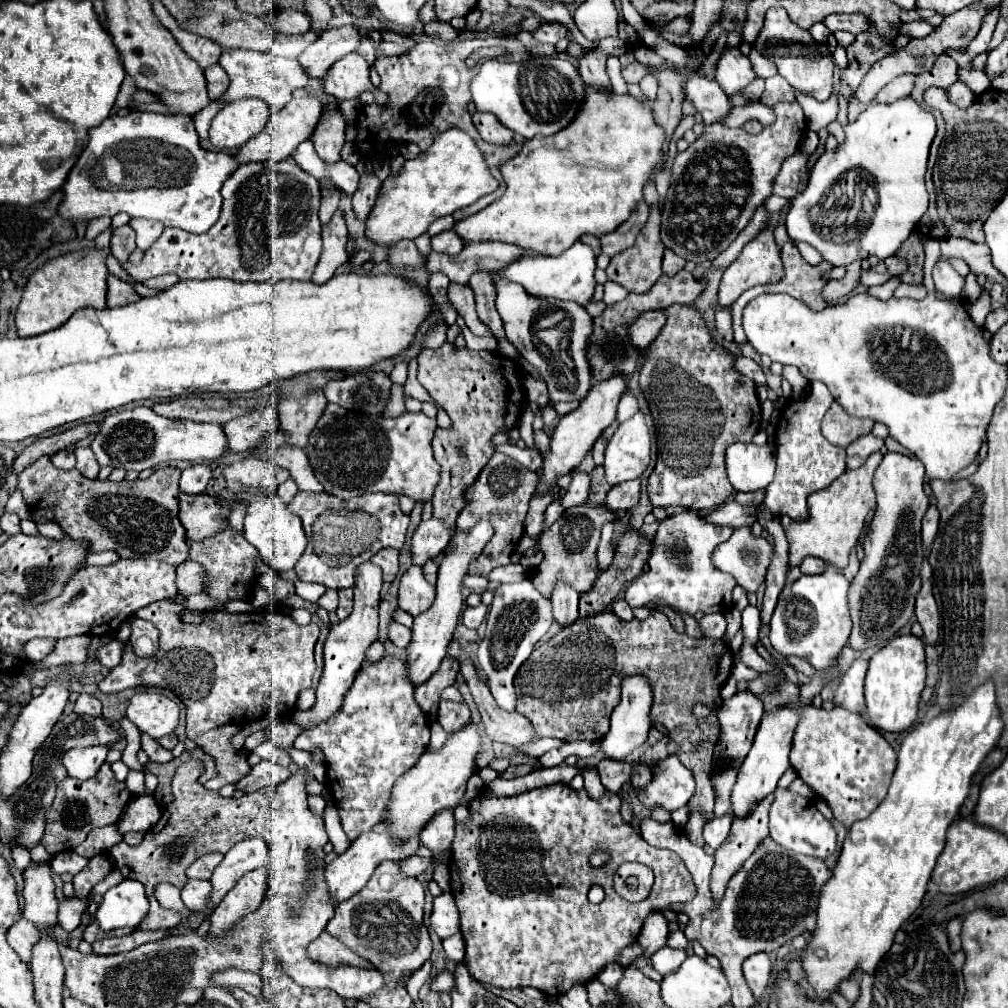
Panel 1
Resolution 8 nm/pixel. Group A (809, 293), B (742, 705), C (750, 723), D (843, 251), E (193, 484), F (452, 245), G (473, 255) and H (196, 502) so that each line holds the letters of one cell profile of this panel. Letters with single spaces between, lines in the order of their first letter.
A
B C
D
E
F
G
H

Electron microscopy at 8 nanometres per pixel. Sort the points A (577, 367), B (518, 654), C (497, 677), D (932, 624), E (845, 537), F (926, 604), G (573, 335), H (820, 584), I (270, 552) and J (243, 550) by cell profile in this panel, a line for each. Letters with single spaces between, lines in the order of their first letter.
A G
B C
D F
E
H
I
J

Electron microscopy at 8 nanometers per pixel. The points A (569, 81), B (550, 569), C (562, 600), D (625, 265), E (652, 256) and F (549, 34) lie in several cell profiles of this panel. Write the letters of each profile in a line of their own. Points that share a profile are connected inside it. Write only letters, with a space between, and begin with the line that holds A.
A
B
C
D E
F

